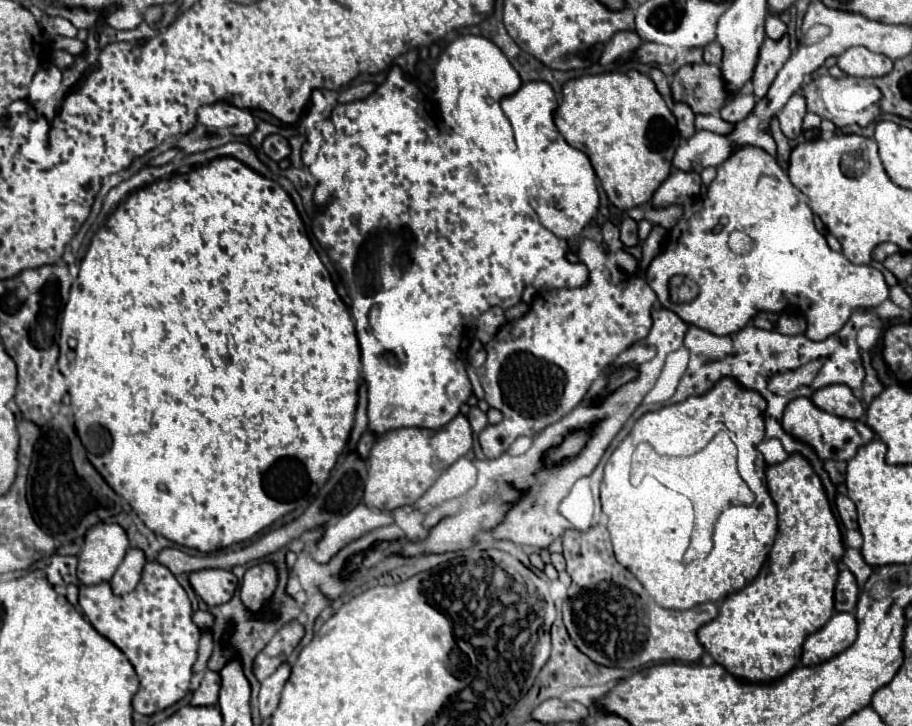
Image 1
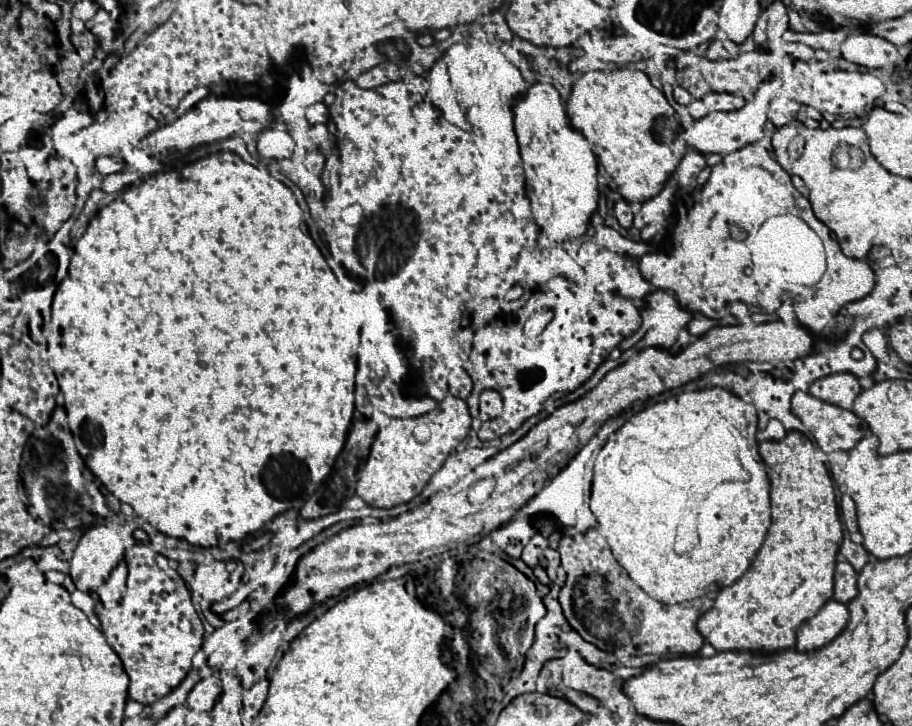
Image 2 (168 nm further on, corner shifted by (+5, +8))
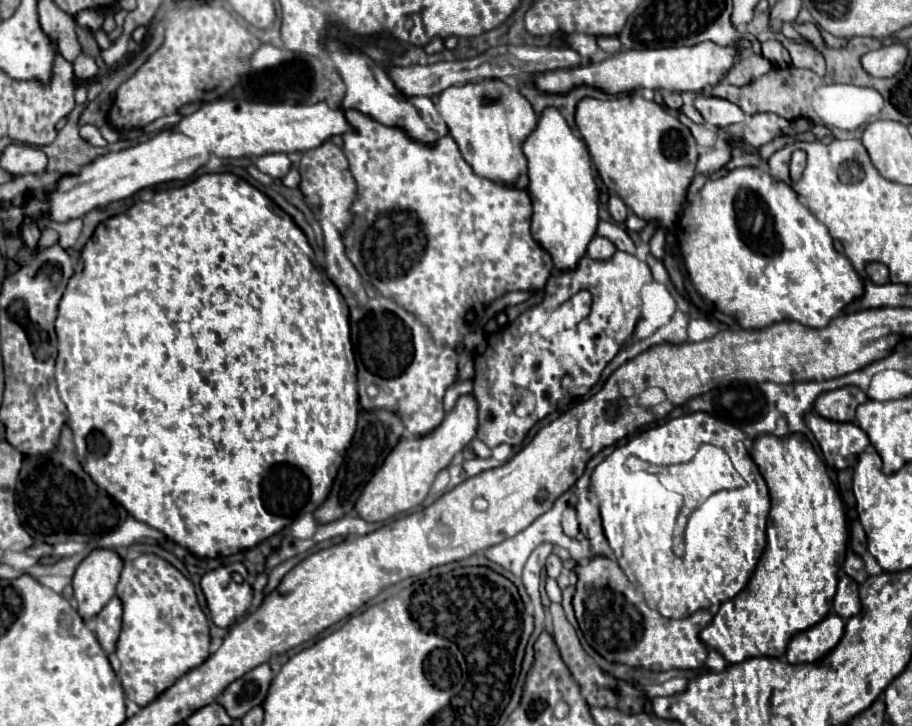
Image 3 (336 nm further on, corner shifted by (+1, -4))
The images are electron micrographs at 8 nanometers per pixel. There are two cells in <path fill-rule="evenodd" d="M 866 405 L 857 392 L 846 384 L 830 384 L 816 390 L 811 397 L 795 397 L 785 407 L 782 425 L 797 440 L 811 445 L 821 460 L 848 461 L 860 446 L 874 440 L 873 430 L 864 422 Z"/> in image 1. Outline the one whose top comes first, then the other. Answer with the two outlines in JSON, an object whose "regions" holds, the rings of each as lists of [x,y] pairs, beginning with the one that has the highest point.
{"regions":[[[[830,384],[830,386],[819,388],[810,399],[819,409],[840,418],[864,419],[866,405],[860,400],[857,392],[846,384]]],[[[795,397],[795,399],[790,400],[784,410],[782,425],[791,436],[811,445],[814,452],[823,461],[851,460],[855,453],[859,451],[860,446],[866,446],[867,443],[874,440],[873,430],[870,426],[867,426],[864,419],[851,420],[825,412],[825,410],[815,406],[810,397]]]]}

